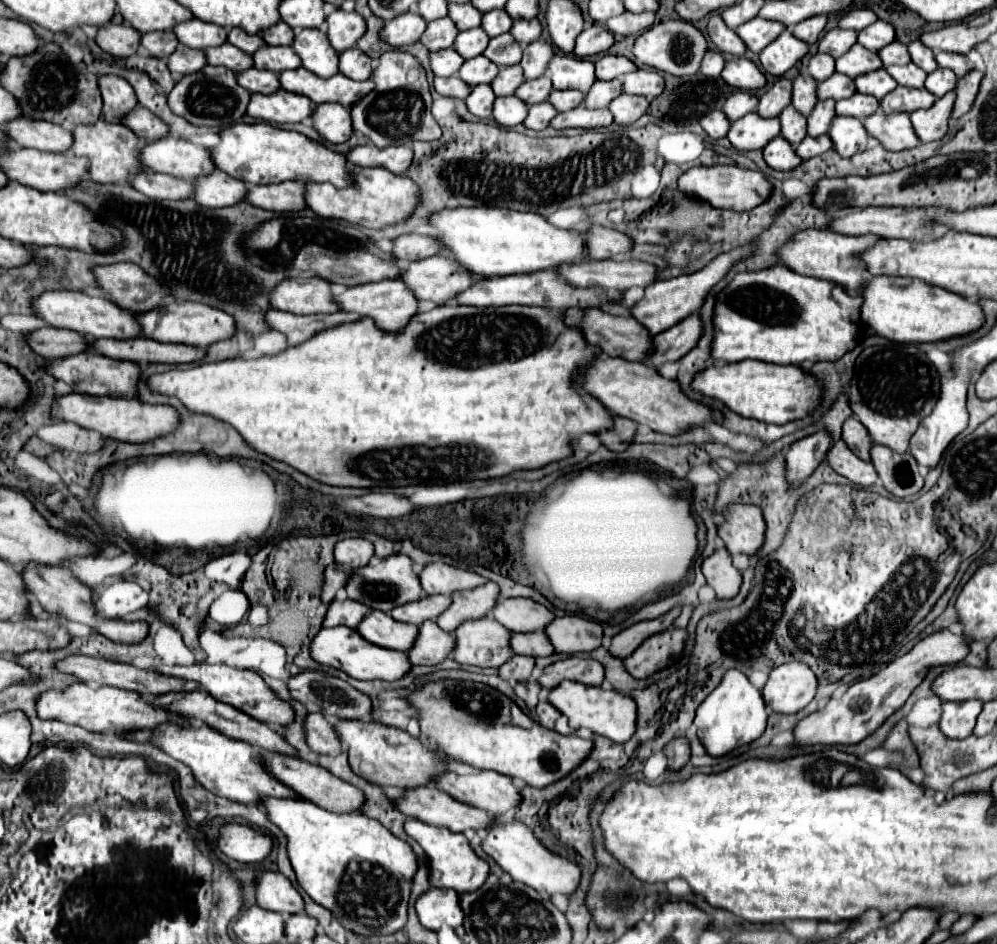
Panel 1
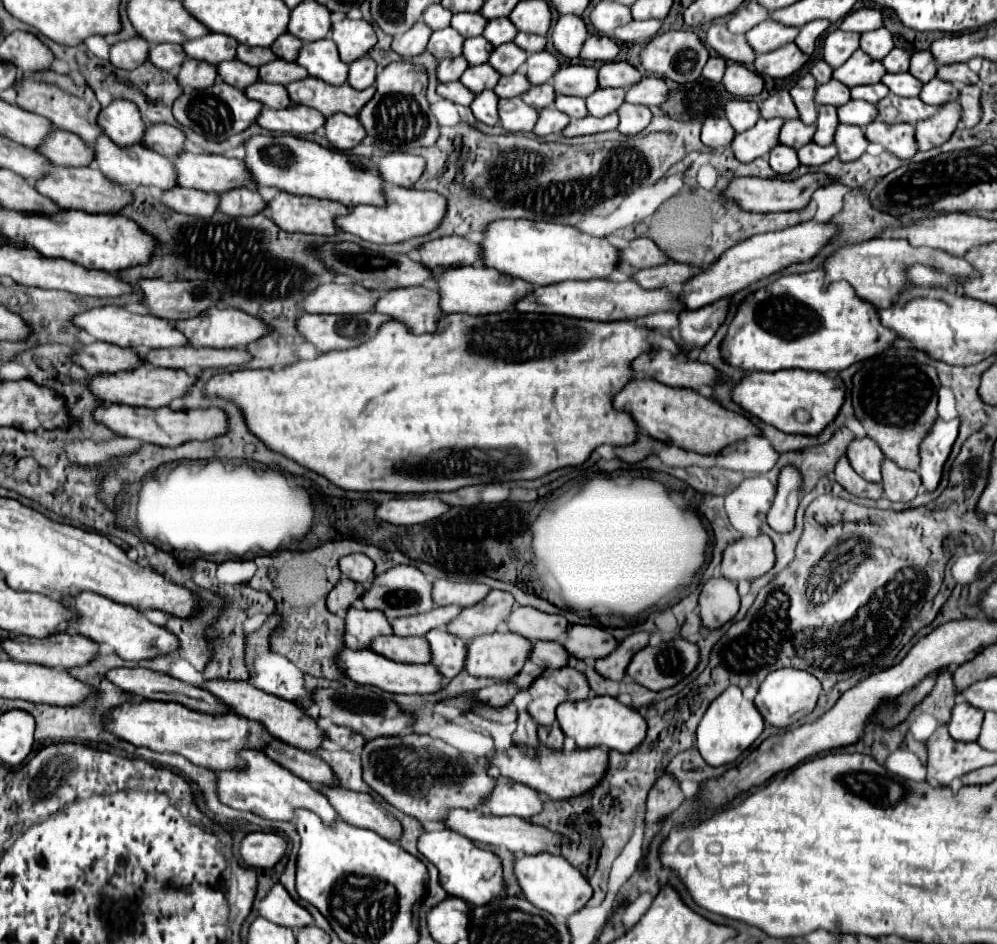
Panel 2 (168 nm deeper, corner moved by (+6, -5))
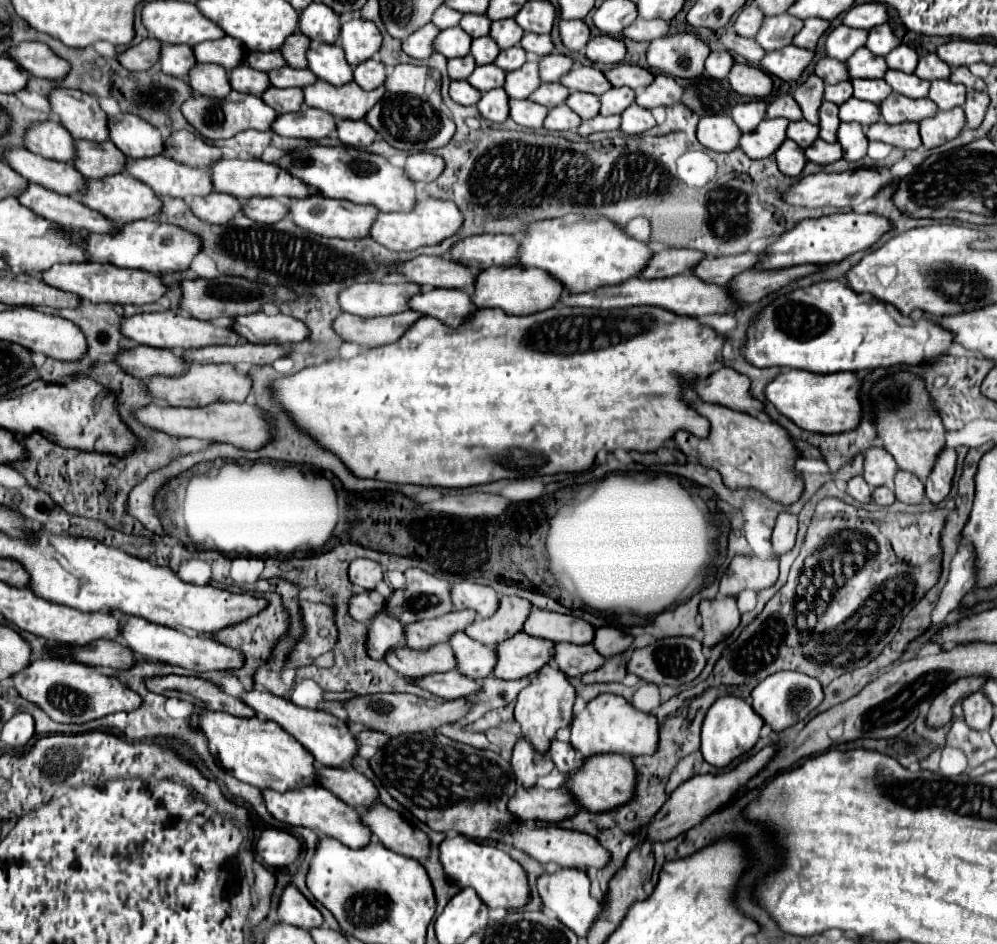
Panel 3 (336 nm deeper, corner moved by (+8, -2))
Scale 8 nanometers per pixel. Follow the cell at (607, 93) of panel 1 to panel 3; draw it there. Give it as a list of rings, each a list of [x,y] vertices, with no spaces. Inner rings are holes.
[[[622,86],[622,88],[612,88],[610,92],[604,92],[600,96],[600,102],[602,102],[602,110],[600,114],[602,116],[612,116],[612,114],[620,114],[624,112],[632,102],[634,102],[634,90]]]

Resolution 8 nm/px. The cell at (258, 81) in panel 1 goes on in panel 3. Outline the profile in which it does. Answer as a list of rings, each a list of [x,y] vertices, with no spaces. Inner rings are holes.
[[[268,88],[260,96],[268,106],[272,106],[278,114],[288,112],[300,112],[304,104],[304,92],[302,88]]]

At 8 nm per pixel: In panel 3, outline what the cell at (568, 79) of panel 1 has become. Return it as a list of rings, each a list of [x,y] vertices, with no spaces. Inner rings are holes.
[[[574,66],[572,72],[568,72],[560,82],[566,88],[570,88],[570,92],[578,90],[578,92],[590,92],[590,94],[598,94],[598,96],[612,88],[612,84],[604,76],[604,72],[594,66]]]

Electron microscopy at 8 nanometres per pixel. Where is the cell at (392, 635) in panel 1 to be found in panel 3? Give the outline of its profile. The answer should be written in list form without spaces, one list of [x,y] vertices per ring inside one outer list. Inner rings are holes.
[[[436,644],[426,652],[414,652],[412,648],[394,648],[388,652],[386,662],[406,680],[420,680],[424,676],[450,672],[456,668],[456,658],[450,644]]]

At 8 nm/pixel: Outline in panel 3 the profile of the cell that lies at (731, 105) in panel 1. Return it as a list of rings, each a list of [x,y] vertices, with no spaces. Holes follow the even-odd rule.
[[[752,100],[744,104],[736,104],[732,108],[732,118],[742,132],[752,132],[766,118],[766,102]]]

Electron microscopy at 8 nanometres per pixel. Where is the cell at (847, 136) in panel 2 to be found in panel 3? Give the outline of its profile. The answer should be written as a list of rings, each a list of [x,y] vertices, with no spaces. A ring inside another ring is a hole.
[[[842,122],[840,130],[838,130],[838,142],[844,148],[844,158],[850,162],[856,162],[860,158],[866,156],[866,148],[868,148],[868,140],[864,134],[864,128],[856,122]]]

